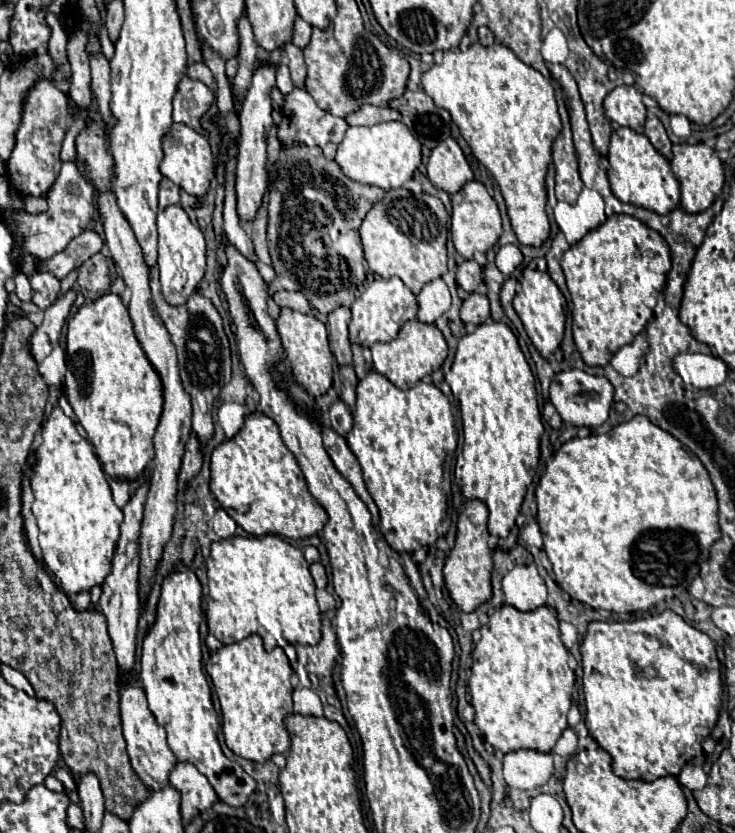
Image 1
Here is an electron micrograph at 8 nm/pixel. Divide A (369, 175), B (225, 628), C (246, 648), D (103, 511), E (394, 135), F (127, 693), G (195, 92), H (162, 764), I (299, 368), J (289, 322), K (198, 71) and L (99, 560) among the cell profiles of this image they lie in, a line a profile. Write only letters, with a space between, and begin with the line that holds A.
A E
B
C
D L
F H
G
I J
K

